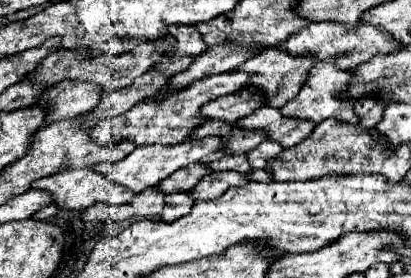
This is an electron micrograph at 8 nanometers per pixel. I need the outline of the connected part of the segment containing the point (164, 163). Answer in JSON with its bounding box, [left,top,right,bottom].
[91,138,227,192]

